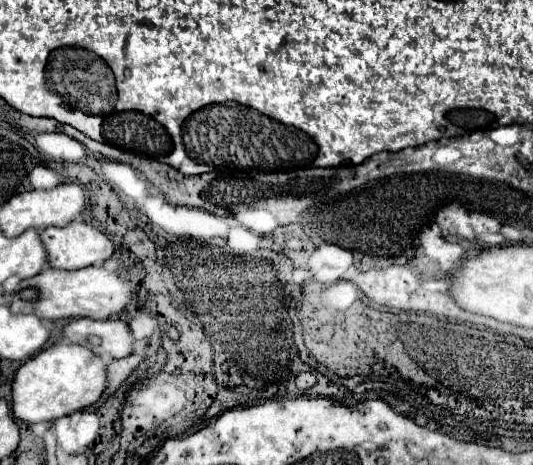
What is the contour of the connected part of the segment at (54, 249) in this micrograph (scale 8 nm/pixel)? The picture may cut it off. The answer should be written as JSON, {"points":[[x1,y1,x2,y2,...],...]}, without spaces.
{"points":[[71,222,63,228,55,228,49,226,45,230,41,230,41,240,43,246,47,248,47,262,51,268,57,270,79,270,79,268,87,268,93,264,101,264,107,258,111,258,115,246,109,240,109,236,105,232,101,232,99,228,85,224,85,222]]}

